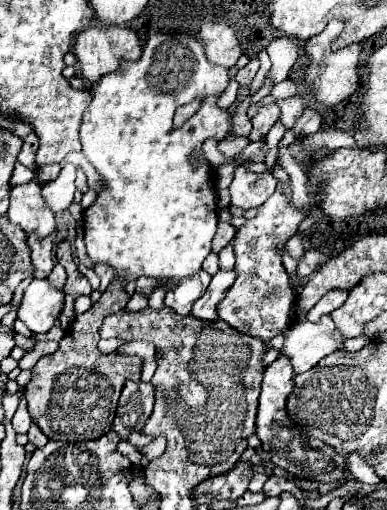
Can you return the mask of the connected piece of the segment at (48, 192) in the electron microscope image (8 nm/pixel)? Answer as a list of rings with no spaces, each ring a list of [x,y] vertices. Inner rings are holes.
[[[67,164],[59,178],[53,180],[51,184],[43,186],[43,198],[47,202],[47,206],[59,214],[63,210],[69,208],[69,204],[73,202],[73,194],[75,194],[75,177],[76,177],[76,168]]]

